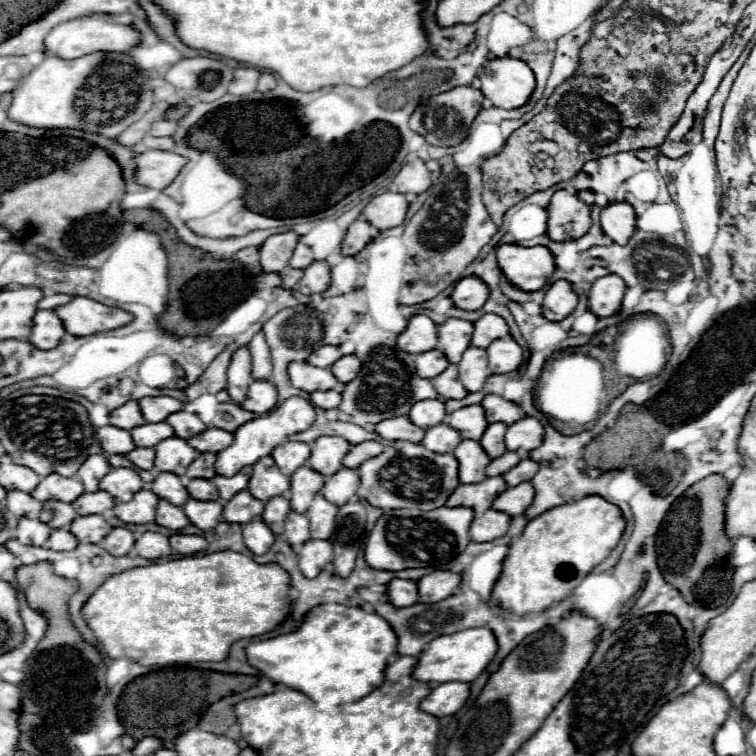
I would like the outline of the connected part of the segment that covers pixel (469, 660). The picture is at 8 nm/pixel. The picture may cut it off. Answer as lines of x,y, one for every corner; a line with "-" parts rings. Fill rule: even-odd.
469,628
463,632
455,632
449,636
439,636
437,640
433,640
419,656
413,668
413,680
419,682
473,682
483,670
485,664
489,664
489,660
493,660
493,652
497,652
497,642
493,640
493,632
489,632
487,628

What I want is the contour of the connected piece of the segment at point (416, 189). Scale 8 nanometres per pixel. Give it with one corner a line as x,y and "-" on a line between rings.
423,160
407,162
393,180
393,190
401,194
421,194
431,186
431,172

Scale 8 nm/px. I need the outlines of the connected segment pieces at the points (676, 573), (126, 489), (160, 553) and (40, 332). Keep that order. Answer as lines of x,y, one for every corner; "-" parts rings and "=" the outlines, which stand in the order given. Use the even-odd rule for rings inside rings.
707,476
699,480
673,502
657,534
657,562
663,578
677,588
683,598
691,598
691,604
701,604
707,608
727,606
731,598
733,568
727,566
727,556
733,542
721,532
725,522
727,490
729,482
721,476
=
111,468
109,474
101,480
99,488
109,492
117,502
127,502
143,488
143,480
131,468
=
145,532
145,534
135,542
135,552
137,552
141,558
157,560
157,558
169,556
169,554
171,554
171,546
169,546
167,536
159,534
159,532
=
37,310
27,340
39,350
51,350
59,344
63,336
65,336
65,328
61,328
61,320
53,316
53,310

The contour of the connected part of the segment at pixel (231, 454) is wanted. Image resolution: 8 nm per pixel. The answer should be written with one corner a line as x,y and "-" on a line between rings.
293,396
293,398
285,400
277,408
273,408
271,412
251,420
249,424
243,424
235,432
233,444
217,454
217,474
221,474
221,476
235,476
243,466
253,466
259,458
269,456
275,446
279,446
289,436
307,430
313,422
315,422
315,408
313,408
313,404
309,400
299,398
299,396

